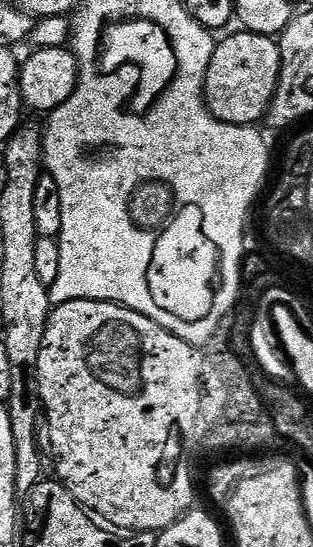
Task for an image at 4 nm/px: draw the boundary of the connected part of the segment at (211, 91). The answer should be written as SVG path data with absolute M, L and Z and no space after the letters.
M243 29L237 32L237 35L225 34L225 39L217 42L207 73L204 97L216 119L247 127L259 124L259 119L267 116L272 98L276 96L276 87L280 84L280 45L271 35Z

